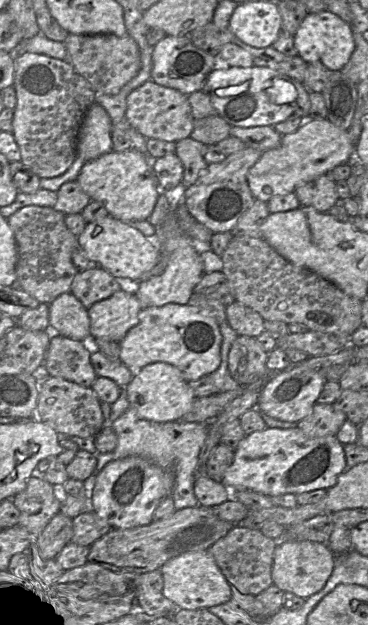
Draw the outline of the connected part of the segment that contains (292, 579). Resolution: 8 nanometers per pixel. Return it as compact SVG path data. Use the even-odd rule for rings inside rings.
M278 541L273 555L272 584L285 593L293 593L307 599L324 587L333 571L334 556L325 544L311 541Z

